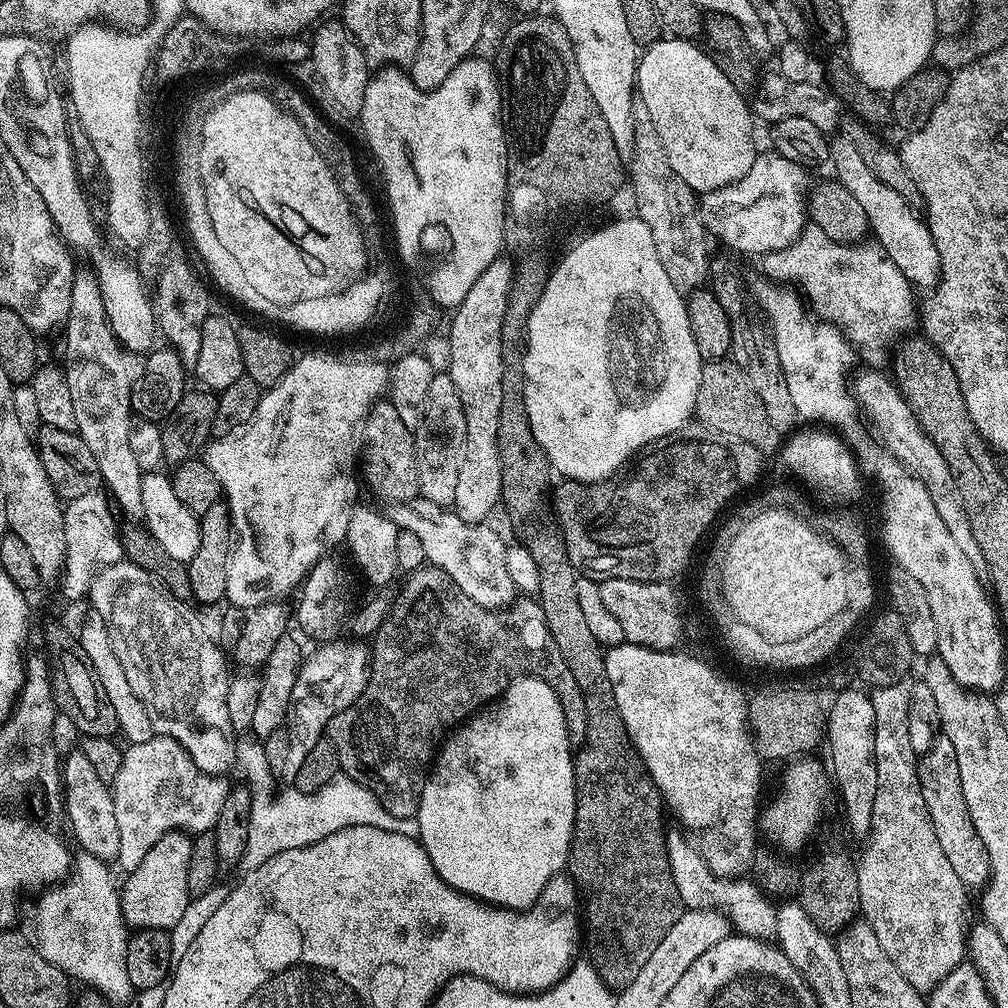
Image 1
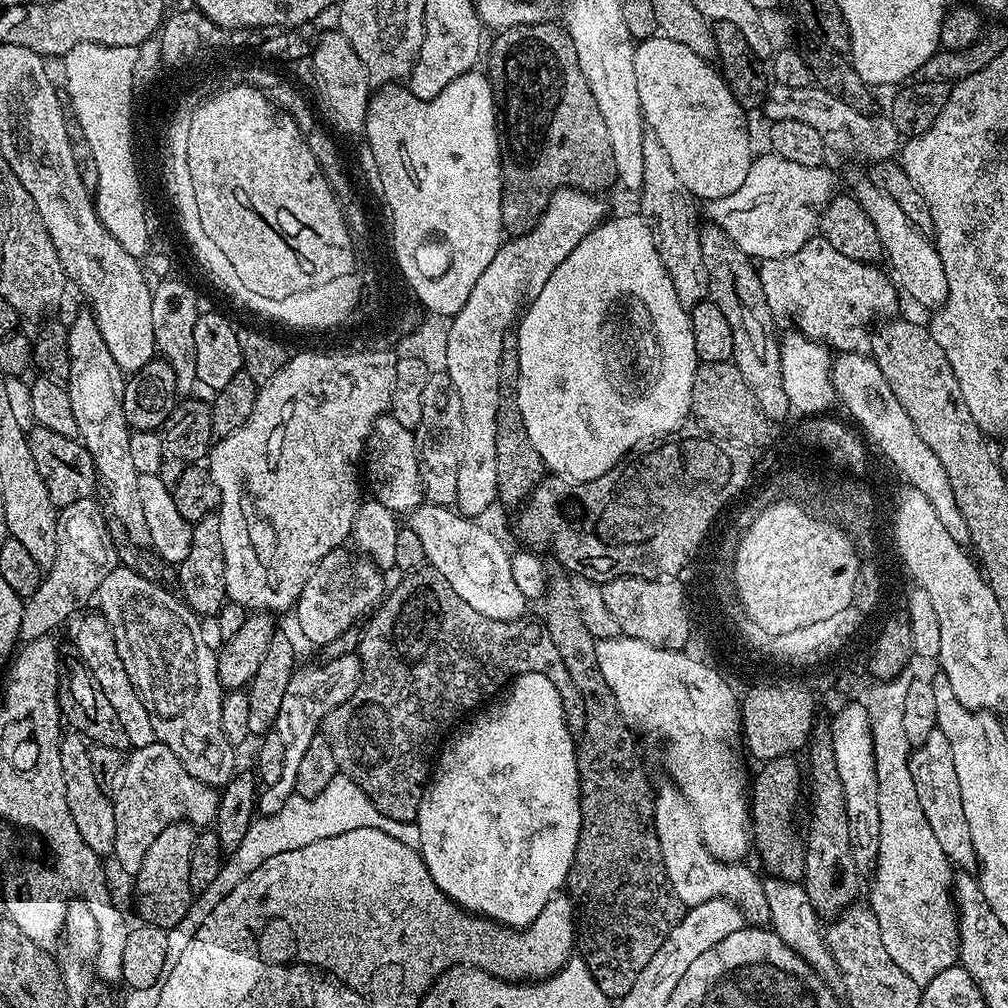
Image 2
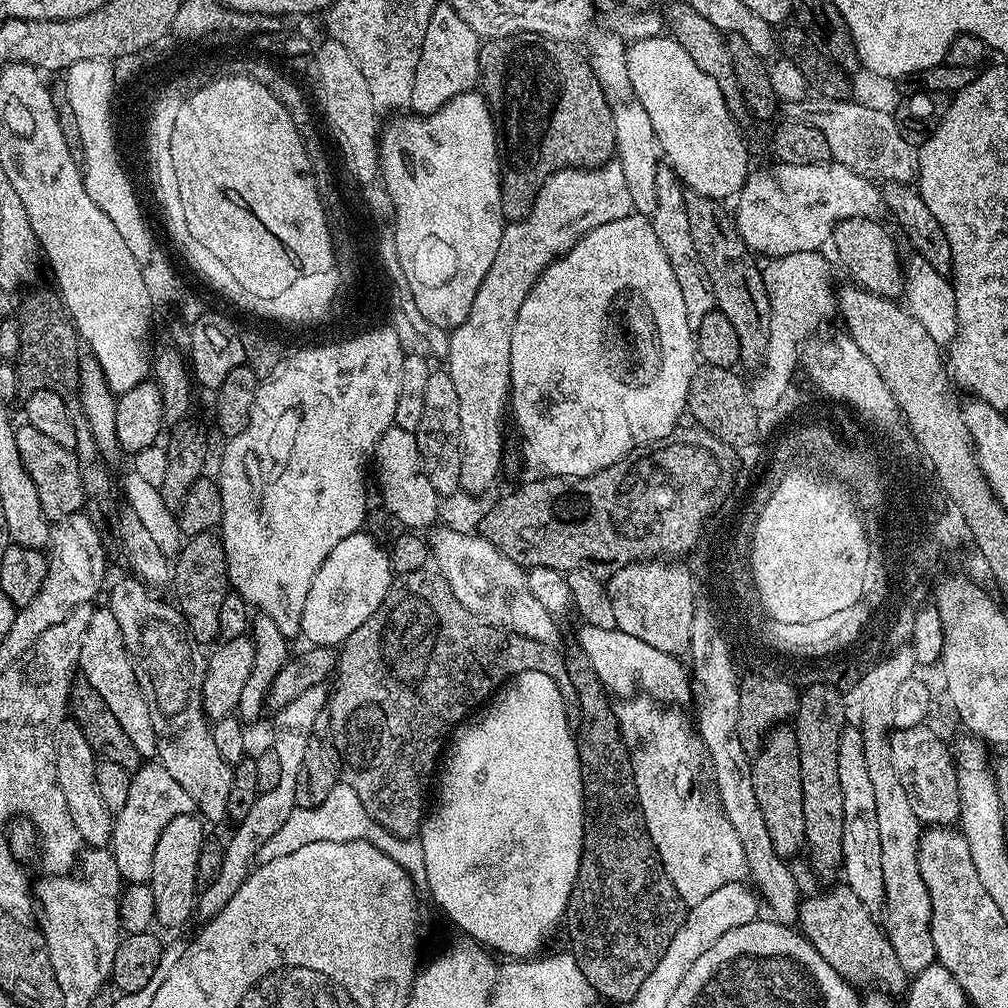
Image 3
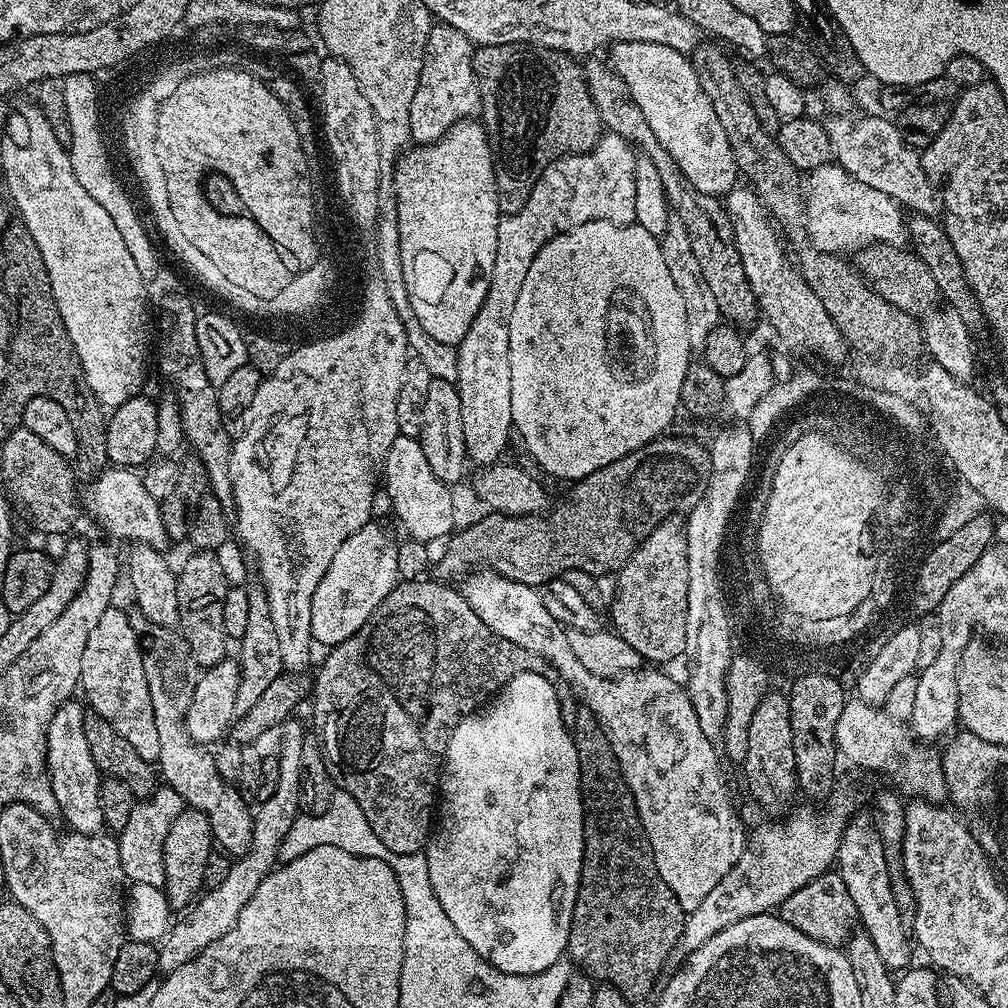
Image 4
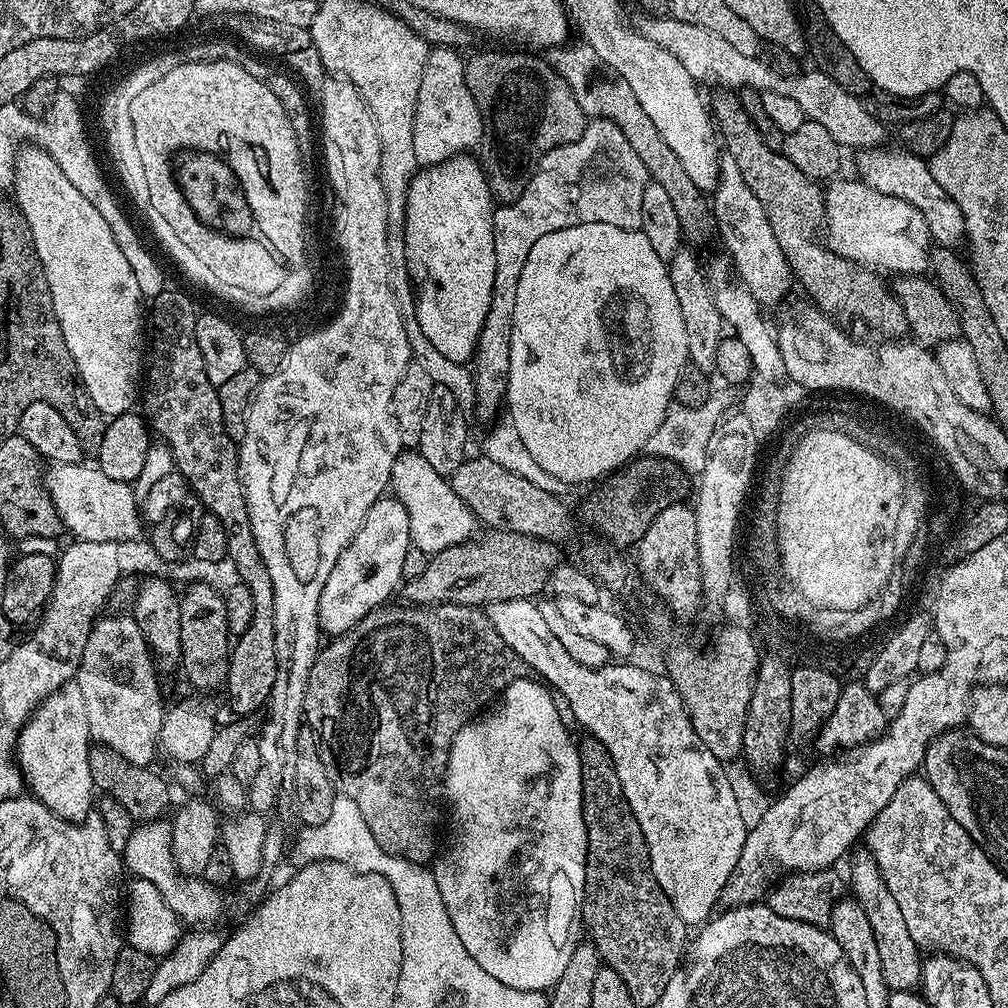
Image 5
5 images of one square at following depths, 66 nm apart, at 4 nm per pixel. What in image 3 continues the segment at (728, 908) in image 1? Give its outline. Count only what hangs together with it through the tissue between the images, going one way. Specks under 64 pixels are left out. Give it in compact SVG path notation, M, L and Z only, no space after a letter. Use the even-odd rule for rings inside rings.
M633 694L627 698L621 699L619 703L615 705L615 710L616 721L620 727L620 733L624 739L628 757L630 758L632 777L634 778L634 786L636 787L636 797L640 803L640 809L644 812L646 830L654 842L658 858L662 862L662 866L666 870L666 874L670 878L674 890L678 890L678 894L683 898L685 905L694 905L702 898L707 898L710 894L714 894L714 890L718 890L718 886L726 886L732 880L740 880L741 877L748 872L748 863L744 857L742 842L738 842L738 834L734 834L734 826L730 826L730 822L724 817L719 803L712 801L711 804L711 802L696 789L696 767L699 766L700 760L702 764L702 744L698 739L697 733L694 731L693 723L690 720L688 722L687 718L680 713L683 711L681 711L679 707L669 706L659 700L653 700L651 696L645 696L643 694Z

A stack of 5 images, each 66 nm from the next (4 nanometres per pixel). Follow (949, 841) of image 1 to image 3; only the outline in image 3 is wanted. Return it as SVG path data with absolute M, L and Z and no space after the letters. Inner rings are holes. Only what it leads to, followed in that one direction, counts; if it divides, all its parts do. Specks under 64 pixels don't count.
M901 728L891 733L892 761L900 781L908 790L914 814L924 826L952 826L960 819L960 791L956 777L956 762L951 751L944 752L944 744L928 729Z

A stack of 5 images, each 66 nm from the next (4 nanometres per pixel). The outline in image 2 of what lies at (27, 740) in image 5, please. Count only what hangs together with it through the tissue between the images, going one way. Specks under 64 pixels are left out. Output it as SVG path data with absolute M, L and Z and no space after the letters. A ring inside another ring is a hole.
M72 730L61 735L60 753L66 782L66 802L70 802L70 814L74 814L74 822L78 825L80 840L86 842L88 850L96 852L101 858L108 858L115 850L113 801L109 793L98 782L98 778L94 778L94 770L90 770L88 749L89 745L79 732Z

